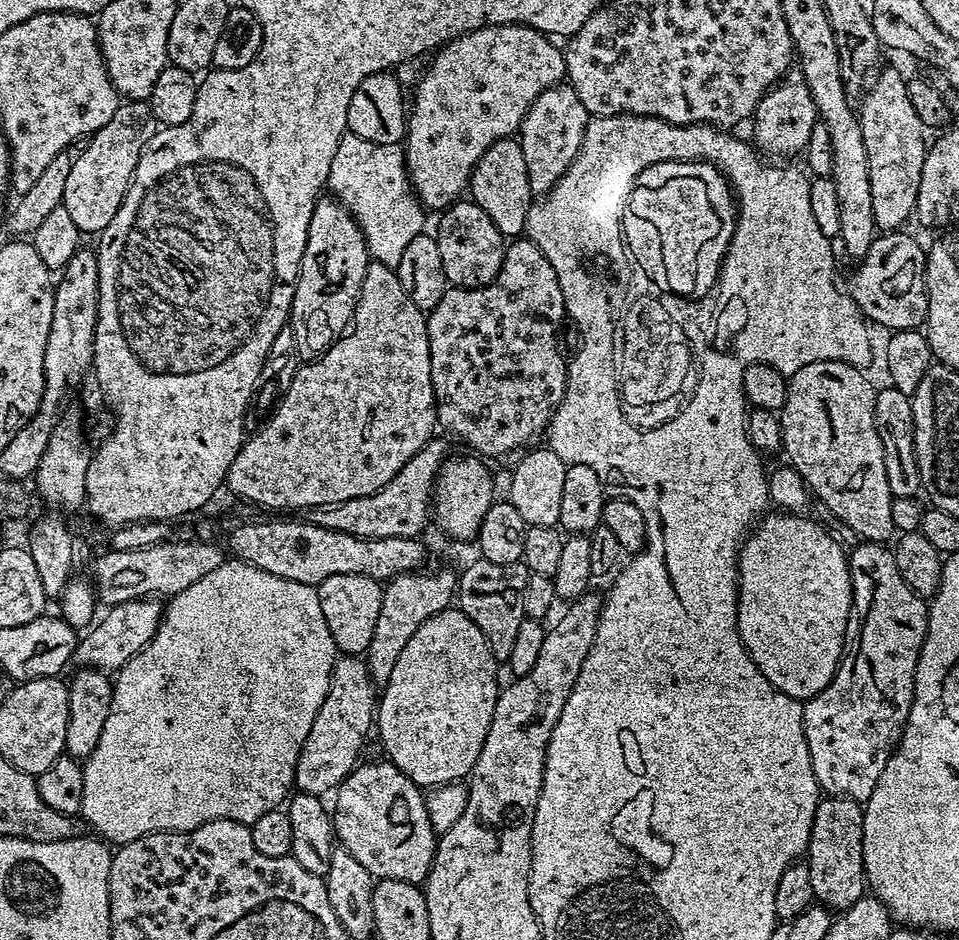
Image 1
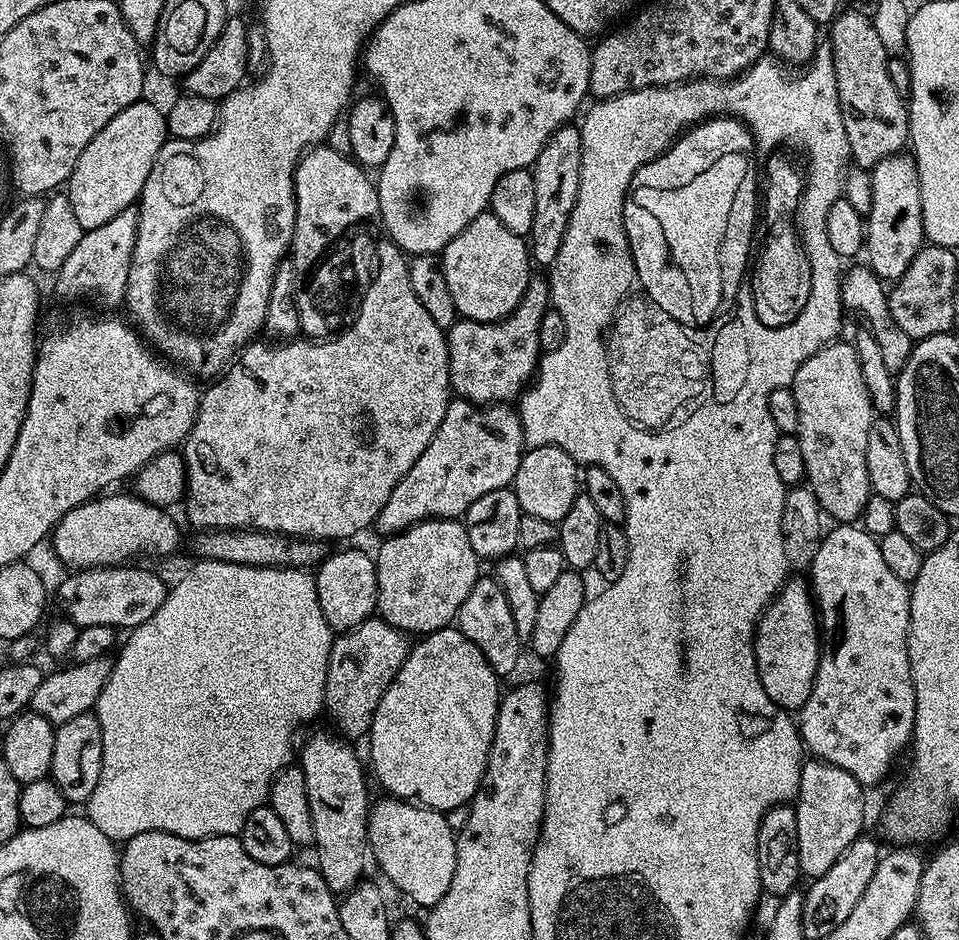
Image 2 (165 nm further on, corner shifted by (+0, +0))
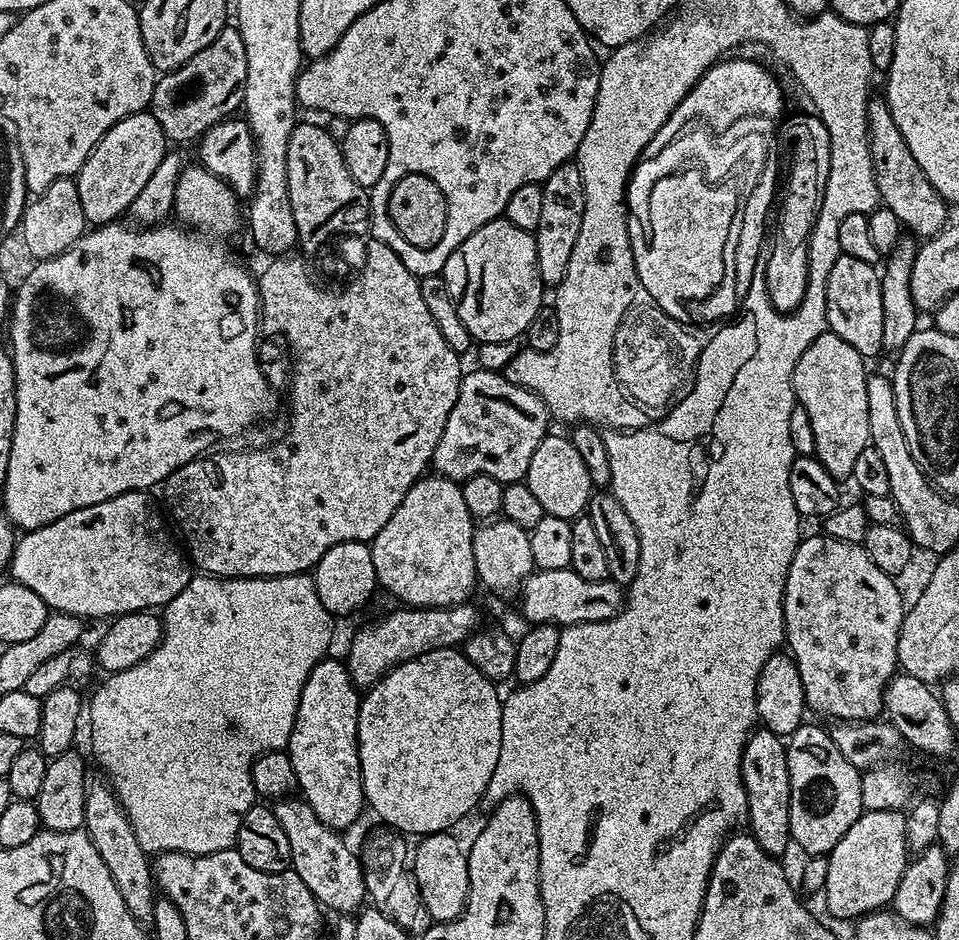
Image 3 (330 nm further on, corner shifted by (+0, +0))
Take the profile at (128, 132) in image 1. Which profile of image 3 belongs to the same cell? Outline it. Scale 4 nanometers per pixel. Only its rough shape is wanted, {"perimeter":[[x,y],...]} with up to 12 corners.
{"perimeter":[[151,111],[122,118],[74,179],[89,225],[119,221],[169,151]]}

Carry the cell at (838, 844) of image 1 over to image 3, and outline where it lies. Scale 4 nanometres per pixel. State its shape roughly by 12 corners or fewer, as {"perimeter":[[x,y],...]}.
{"perimeter":[[827,727],[787,737],[792,844],[827,856],[866,811]]}

